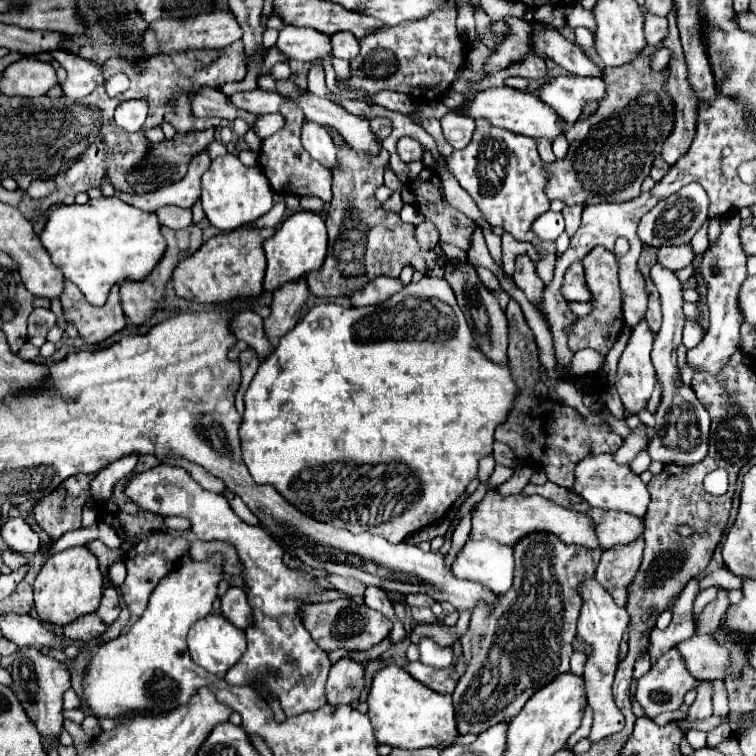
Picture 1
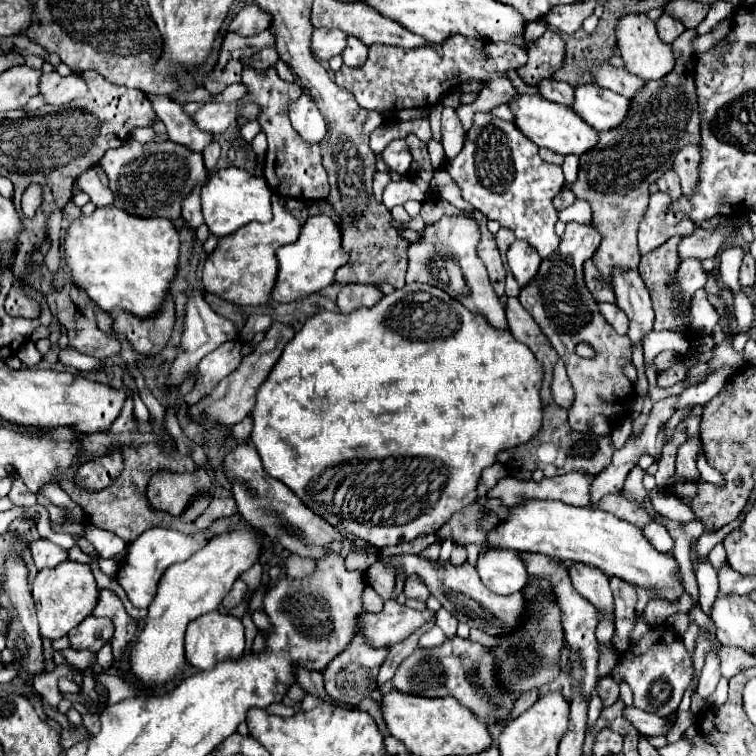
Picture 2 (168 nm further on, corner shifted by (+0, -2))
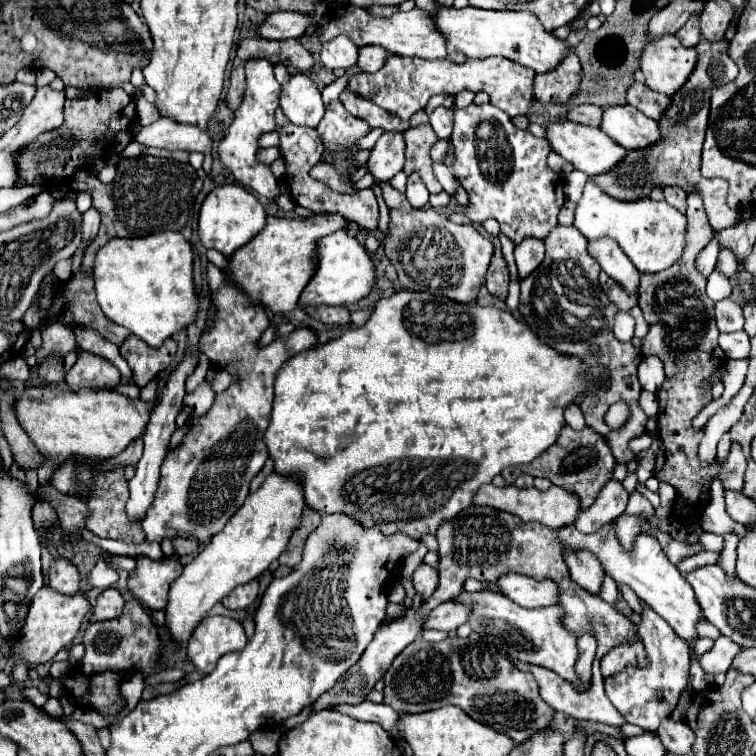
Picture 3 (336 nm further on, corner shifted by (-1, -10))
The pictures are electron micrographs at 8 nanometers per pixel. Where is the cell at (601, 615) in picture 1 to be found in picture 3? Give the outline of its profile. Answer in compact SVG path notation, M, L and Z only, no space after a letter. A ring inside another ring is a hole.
M582 549L566 551L564 563L568 565L570 577L580 587L586 587L586 591L590 591L594 595L600 591L600 585L604 579L604 569L592 551L582 551Z

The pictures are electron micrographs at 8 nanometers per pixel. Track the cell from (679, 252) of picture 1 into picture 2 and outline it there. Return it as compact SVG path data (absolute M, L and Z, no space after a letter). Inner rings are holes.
M695 229L693 235L683 237L677 245L677 255L681 261L685 259L709 259L715 257L721 247L725 245L727 237L731 235L729 229L717 229L717 231L709 231L709 229Z

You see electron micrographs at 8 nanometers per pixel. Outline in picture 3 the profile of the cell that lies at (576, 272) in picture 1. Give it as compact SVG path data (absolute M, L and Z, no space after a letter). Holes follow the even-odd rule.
M604 271L600 273L600 285L606 291L606 295L618 305L620 311L628 311L630 307L634 307L638 303L636 295L628 295L620 283L616 283L612 277L608 277Z

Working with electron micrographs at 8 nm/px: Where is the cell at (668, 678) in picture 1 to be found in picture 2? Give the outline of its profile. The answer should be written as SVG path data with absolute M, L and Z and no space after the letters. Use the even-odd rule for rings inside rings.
M665 625L651 627L649 633L639 643L631 645L625 651L623 659L619 661L619 665L613 673L613 679L617 683L621 683L621 681L629 683L634 696L633 705L637 709L655 713L659 717L667 717L669 713L673 713L679 707L681 697L691 683L691 677L693 677L691 657L687 653L681 637L677 637Z

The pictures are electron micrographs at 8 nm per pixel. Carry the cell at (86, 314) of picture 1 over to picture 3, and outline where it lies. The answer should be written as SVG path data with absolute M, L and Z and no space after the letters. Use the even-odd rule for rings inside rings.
M82 351L78 361L66 375L66 383L72 391L96 387L96 389L116 389L120 383L120 371L106 359Z

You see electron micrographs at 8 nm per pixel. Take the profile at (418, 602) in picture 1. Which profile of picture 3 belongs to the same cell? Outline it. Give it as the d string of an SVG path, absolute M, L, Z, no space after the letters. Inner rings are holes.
M420 565L416 571L414 571L414 587L416 587L416 593L420 593L422 597L430 597L434 593L434 589L438 587L438 571L430 565Z

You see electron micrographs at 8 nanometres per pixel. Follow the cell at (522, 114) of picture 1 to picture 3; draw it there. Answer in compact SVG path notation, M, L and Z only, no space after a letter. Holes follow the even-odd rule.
M564 121L564 123L548 125L546 131L548 131L548 141L550 141L552 149L558 155L562 155L564 159L568 159L574 165L574 169L586 173L588 177L608 173L618 163L622 163L624 157L626 157L626 153L628 153L616 141L612 141L602 129L596 129L596 127L586 127L586 125L580 125L580 123Z

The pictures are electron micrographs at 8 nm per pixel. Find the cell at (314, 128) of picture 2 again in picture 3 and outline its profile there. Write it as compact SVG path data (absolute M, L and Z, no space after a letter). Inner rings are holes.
M294 73L280 87L280 109L294 125L318 127L326 107L318 83L304 73Z

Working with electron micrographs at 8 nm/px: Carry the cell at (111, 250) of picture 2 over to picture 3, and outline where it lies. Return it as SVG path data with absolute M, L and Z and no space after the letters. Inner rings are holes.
M164 231L138 239L110 239L96 255L94 281L104 315L130 329L150 347L162 347L166 339L188 329L198 317L194 253L182 233Z

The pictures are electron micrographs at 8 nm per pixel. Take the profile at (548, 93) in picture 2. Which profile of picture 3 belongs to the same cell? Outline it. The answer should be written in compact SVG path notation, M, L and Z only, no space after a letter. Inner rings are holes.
M578 105L574 109L570 109L568 119L580 125L592 125L592 127L600 127L602 123L602 109L594 107L594 105Z

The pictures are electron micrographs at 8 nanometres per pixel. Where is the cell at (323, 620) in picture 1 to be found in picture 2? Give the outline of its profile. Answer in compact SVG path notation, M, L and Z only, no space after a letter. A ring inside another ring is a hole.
M387 601L381 613L363 613L357 617L357 635L363 635L369 647L391 647L433 617L435 613L429 609L413 611L397 601Z

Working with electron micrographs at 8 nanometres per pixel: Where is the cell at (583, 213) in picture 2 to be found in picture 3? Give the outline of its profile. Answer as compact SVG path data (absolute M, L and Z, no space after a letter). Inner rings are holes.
M594 179L586 181L584 195L576 207L574 227L586 239L616 239L640 273L658 273L672 267L680 259L680 253L686 245L686 217L680 215L678 209L670 207L665 200L655 201L650 197L642 197L636 201L612 199L594 183ZM626 203L628 209L624 209Z

